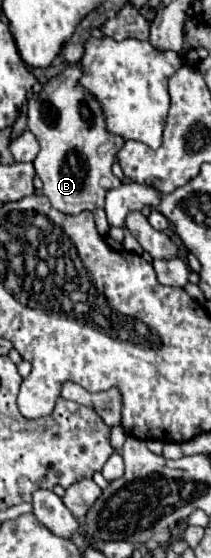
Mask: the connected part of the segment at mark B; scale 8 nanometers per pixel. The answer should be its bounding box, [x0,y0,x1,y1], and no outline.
[28,66,126,216]

